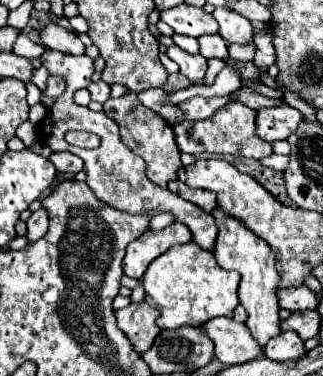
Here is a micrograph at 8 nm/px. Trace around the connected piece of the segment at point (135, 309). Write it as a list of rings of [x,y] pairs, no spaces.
[[[146,301],[130,303],[128,307],[116,311],[118,327],[126,333],[136,353],[140,355],[150,349],[152,339],[156,339],[156,335],[160,333],[160,327],[156,325],[156,317],[160,317],[160,313],[154,307],[150,307]]]

